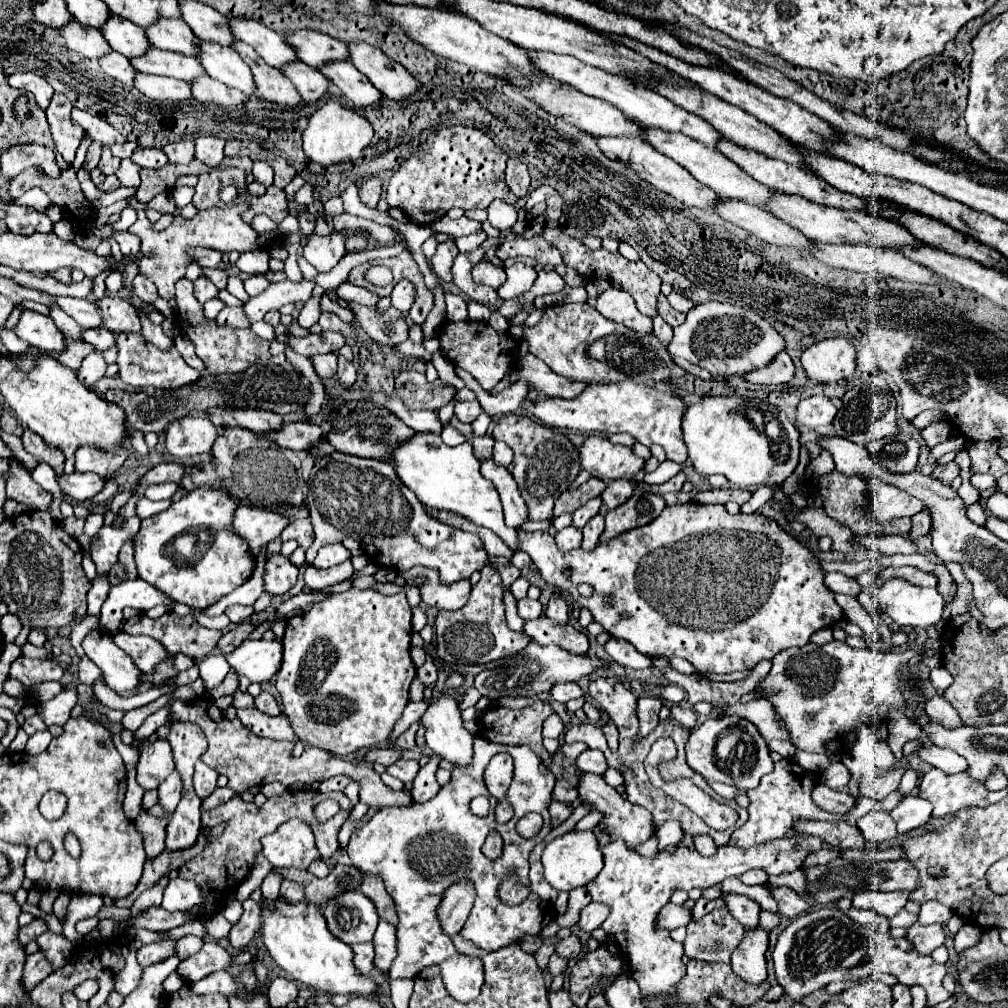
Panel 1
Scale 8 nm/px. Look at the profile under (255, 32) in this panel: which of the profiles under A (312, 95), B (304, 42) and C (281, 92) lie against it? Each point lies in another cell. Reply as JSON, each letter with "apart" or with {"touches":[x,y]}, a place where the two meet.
{"A":{"touches":[288,63]},"B":{"touches":[291,47]},"C":{"touches":[257,54]}}

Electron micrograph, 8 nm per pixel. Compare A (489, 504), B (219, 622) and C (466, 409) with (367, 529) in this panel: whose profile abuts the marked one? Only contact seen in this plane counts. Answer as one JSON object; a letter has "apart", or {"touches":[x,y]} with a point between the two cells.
{"A":{"touches":[405,485]},"B":"apart","C":"apart"}

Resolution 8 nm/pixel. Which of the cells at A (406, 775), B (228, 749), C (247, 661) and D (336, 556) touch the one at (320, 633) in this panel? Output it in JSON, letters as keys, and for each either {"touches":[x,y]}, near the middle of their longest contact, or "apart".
{"A":"apart","B":{"touches":[325,751]},"C":{"touches":[281,659]},"D":"apart"}

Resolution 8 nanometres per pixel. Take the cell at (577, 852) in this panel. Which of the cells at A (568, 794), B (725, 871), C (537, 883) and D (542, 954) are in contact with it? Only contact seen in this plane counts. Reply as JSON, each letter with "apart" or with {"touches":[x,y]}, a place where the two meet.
{"A":"apart","B":{"touches":[602,866]},"C":{"touches":[542,870]},"D":"apart"}

